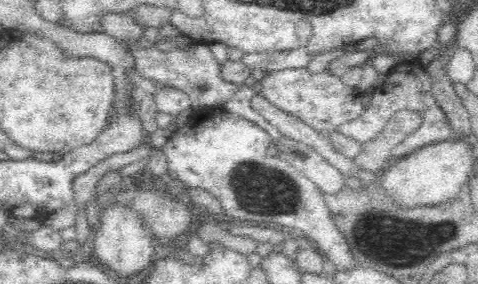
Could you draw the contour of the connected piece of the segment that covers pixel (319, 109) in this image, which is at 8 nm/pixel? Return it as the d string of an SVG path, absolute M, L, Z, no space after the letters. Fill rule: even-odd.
M307 68L271 72L267 78L261 80L259 94L267 98L273 106L281 108L283 112L301 118L305 124L309 124L313 130L321 134L337 130L345 122L355 122L365 112L363 98L361 98L363 94L357 88L345 84L341 76L331 74L329 70L319 74L311 74Z

